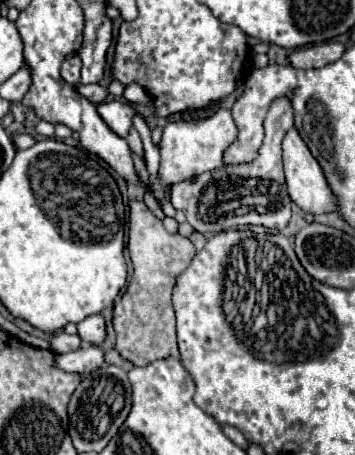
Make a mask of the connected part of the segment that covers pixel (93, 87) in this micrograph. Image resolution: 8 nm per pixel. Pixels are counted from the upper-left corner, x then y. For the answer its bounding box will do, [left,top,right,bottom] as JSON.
[76,84,108,104]

